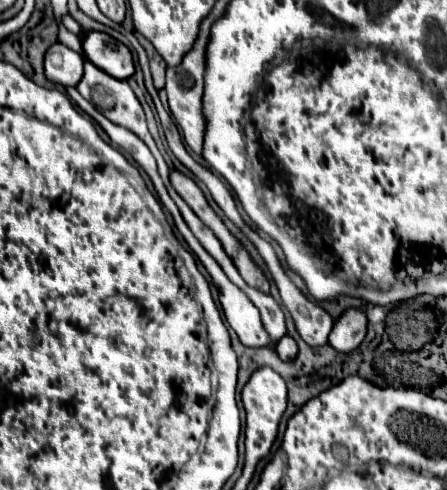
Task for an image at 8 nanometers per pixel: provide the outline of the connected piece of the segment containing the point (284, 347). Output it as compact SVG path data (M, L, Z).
M284 336L284 338L274 346L274 350L276 350L276 354L280 356L280 360L292 360L292 358L296 356L296 352L298 352L296 342L294 342L290 336Z

